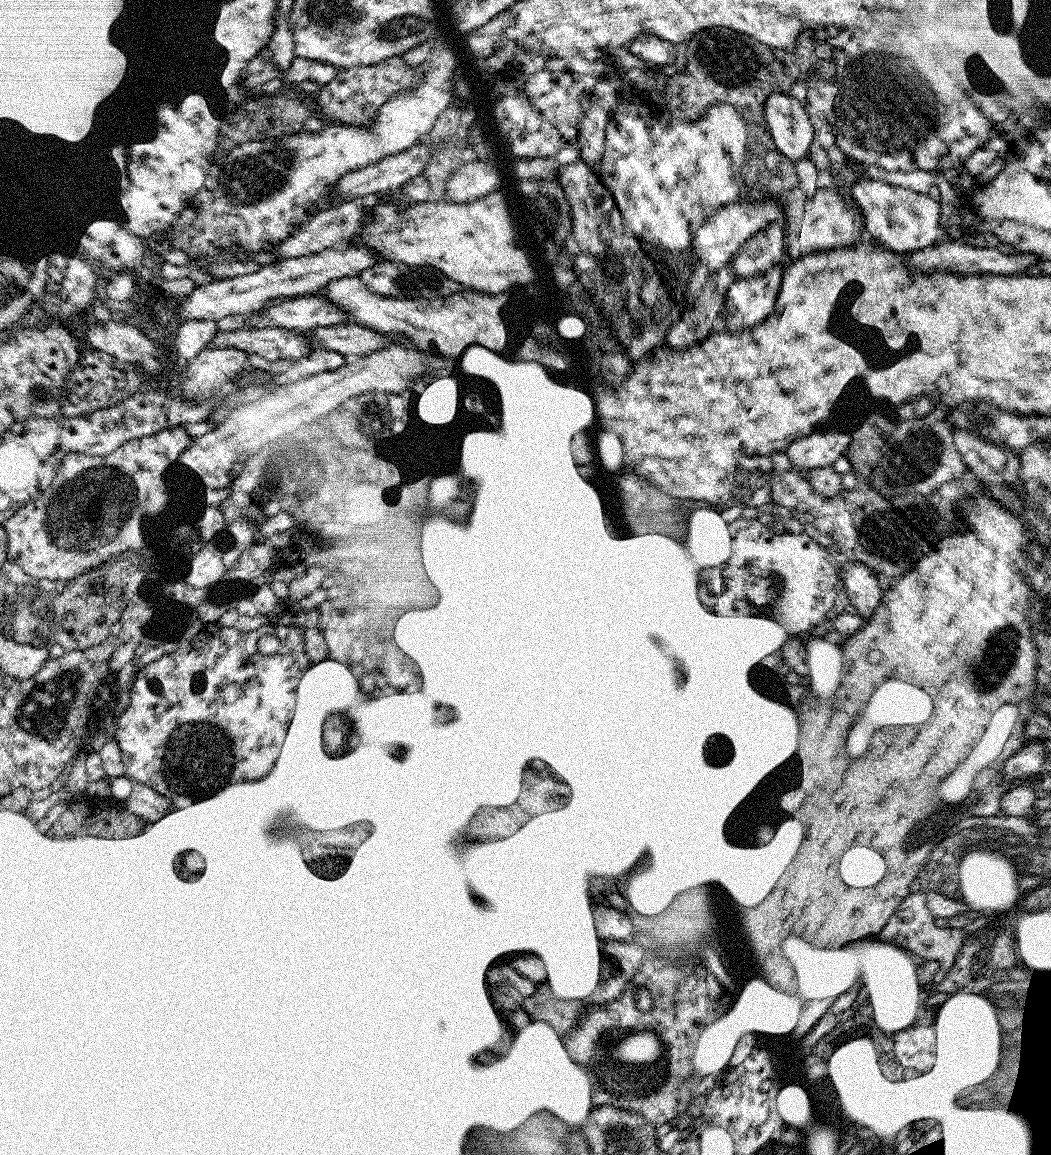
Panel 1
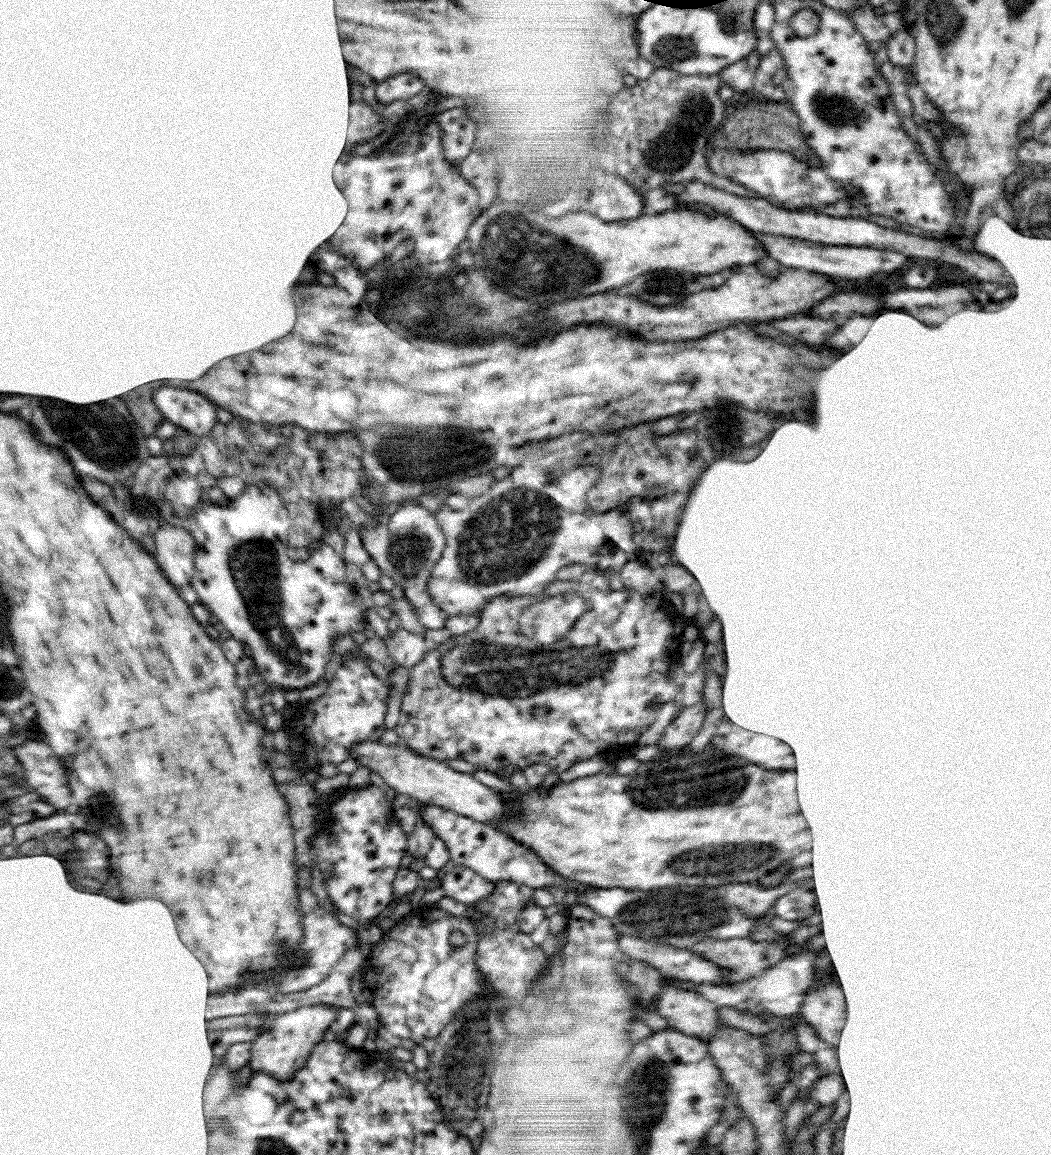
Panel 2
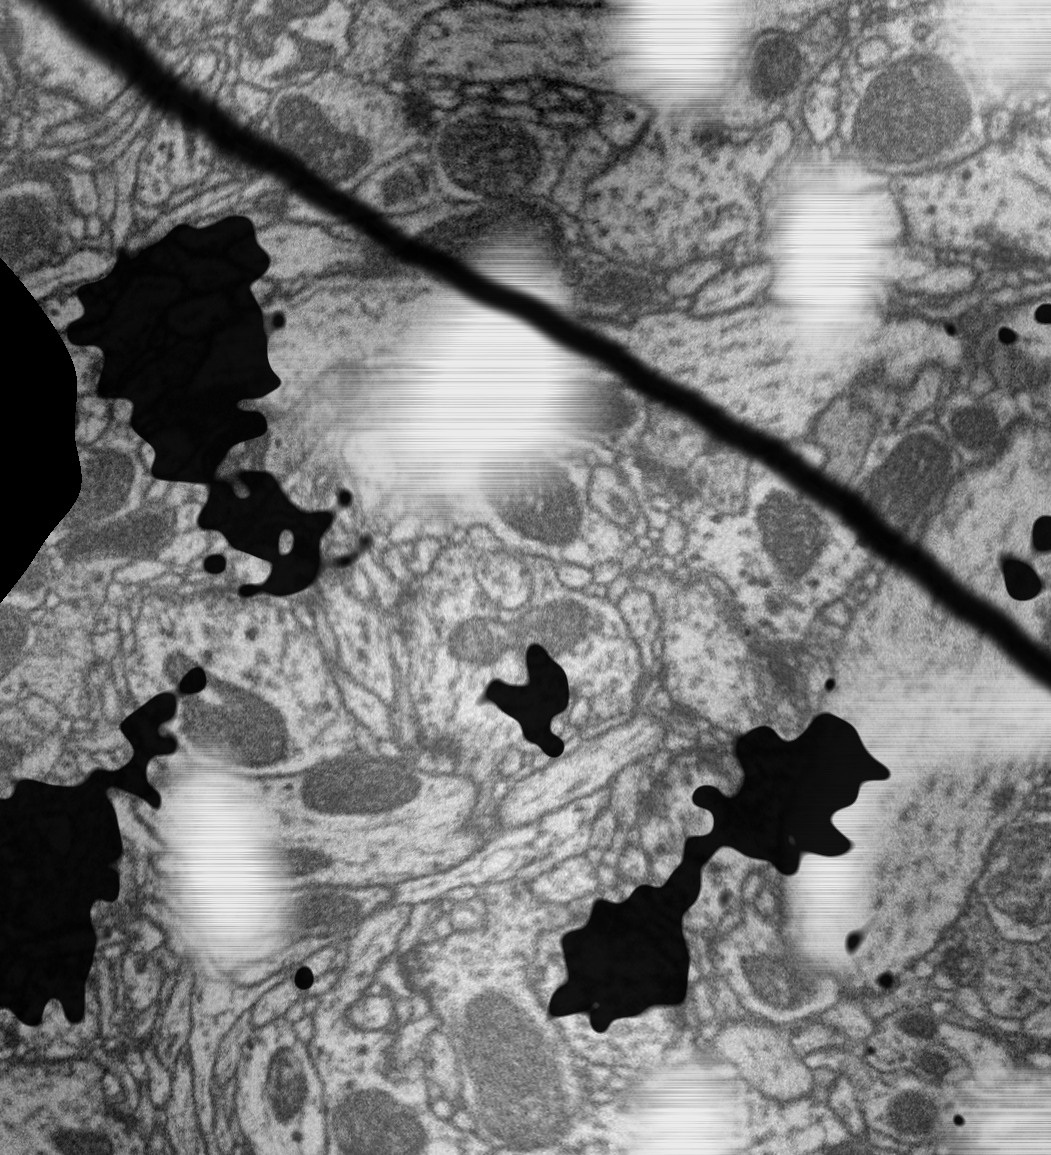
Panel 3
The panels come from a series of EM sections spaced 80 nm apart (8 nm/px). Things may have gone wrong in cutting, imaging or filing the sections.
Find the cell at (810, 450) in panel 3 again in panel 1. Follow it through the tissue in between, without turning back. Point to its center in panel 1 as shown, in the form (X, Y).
(827, 447)

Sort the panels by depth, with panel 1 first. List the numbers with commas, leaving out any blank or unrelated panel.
1, 2, 3

